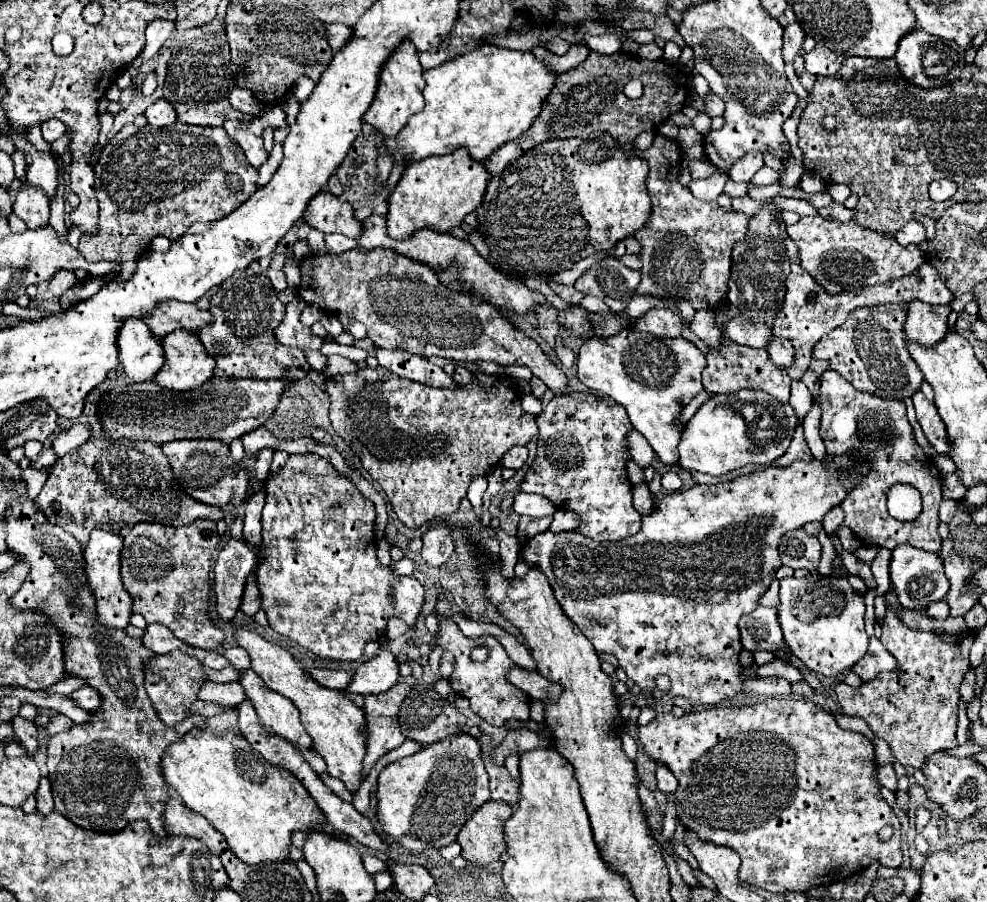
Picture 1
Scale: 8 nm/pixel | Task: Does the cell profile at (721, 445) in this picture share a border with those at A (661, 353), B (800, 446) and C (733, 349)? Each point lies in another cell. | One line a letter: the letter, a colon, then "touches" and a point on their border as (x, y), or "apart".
A: touches (678, 446)
B: touches (790, 441)
C: touches (754, 389)

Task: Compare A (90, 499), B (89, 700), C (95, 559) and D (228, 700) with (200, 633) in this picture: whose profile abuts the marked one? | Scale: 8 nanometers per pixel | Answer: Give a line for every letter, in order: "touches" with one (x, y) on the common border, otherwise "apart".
A: touches (168, 524)
B: apart
C: touches (121, 577)
D: apart

